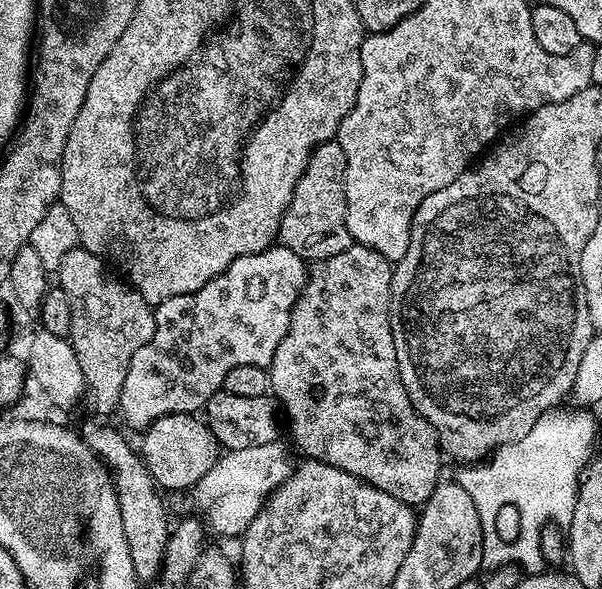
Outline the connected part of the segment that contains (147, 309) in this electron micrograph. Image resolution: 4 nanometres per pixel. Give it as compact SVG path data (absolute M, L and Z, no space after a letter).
M77 246L61 258L57 284L65 290L69 310L73 310L69 341L81 364L89 398L91 396L101 411L114 413L119 406L121 386L125 386L125 374L129 374L133 354L153 338L155 314L152 305L147 304L126 279L110 274L115 275L100 256Z

